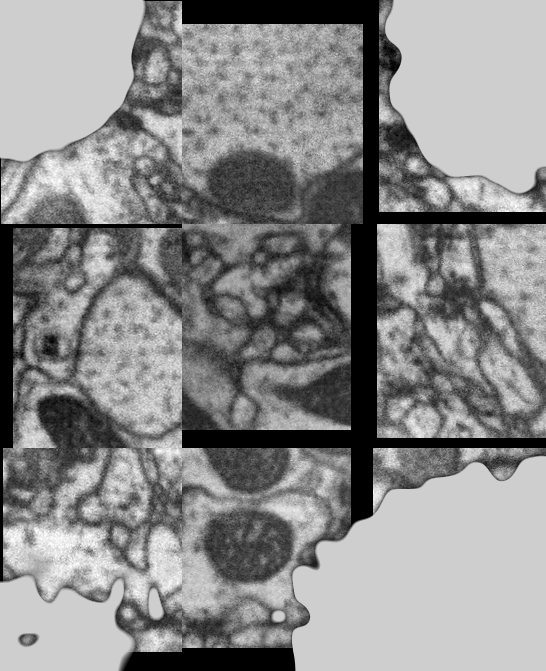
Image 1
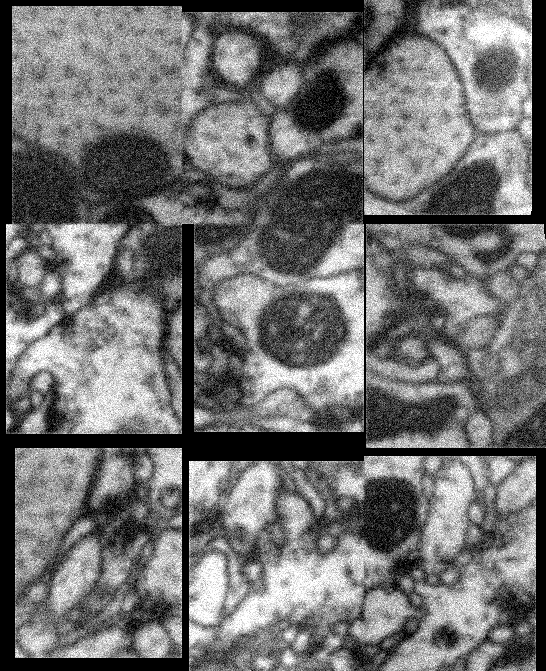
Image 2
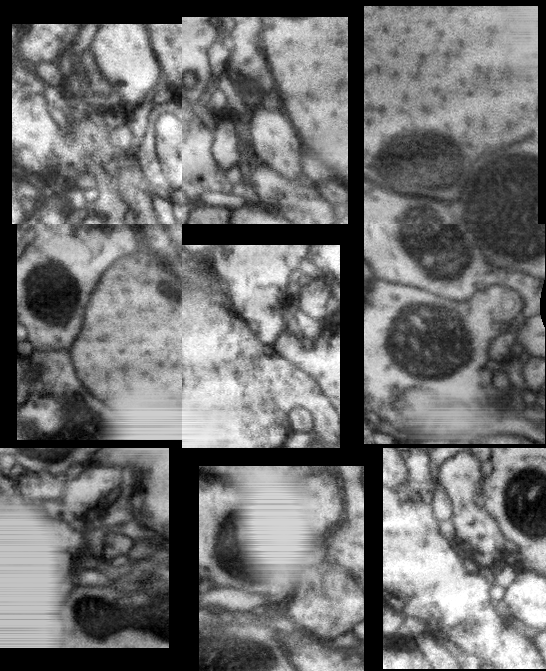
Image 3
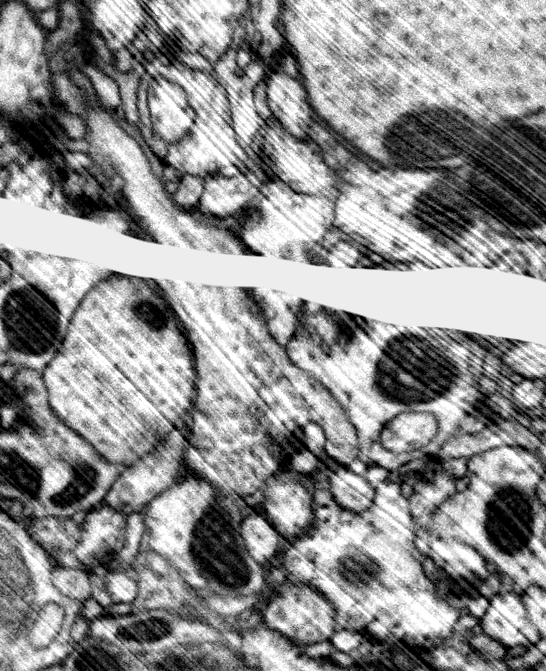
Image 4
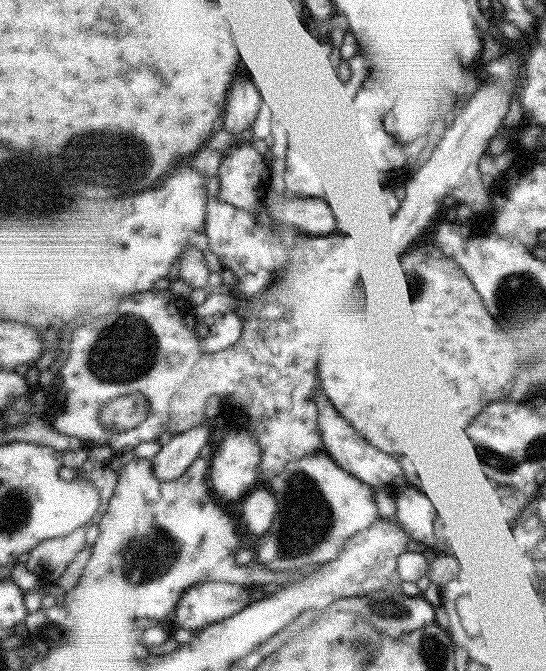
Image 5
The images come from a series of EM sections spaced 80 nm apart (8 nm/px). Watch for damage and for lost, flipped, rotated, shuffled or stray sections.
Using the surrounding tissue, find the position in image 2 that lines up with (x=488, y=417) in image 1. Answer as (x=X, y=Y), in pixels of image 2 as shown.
(x=83, y=636)

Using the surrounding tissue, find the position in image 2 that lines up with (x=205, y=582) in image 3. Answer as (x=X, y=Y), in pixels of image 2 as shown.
(x=356, y=128)

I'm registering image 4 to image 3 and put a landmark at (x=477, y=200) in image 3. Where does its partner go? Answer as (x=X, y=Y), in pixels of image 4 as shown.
(x=494, y=164)

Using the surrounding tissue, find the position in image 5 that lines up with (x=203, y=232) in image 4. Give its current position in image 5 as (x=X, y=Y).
(x=326, y=254)

